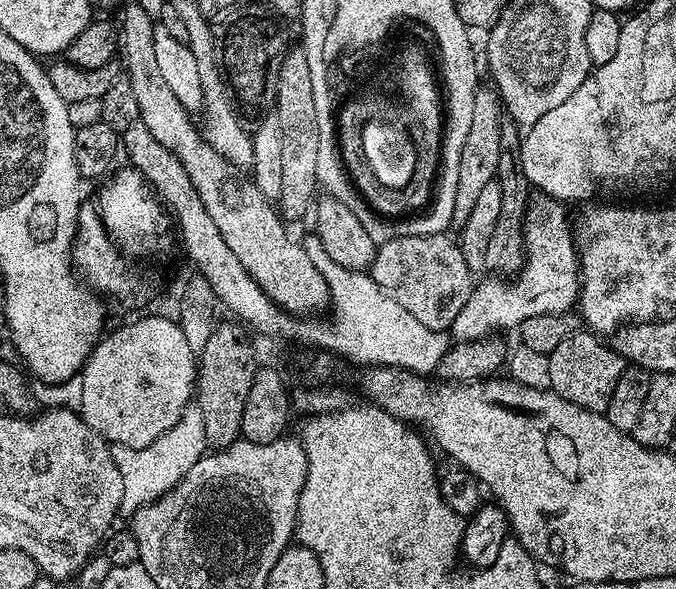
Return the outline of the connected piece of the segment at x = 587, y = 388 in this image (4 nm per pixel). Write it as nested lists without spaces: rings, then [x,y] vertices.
[[[577,330],[574,334],[570,334],[570,338],[563,340],[560,345],[554,346],[554,350],[548,353],[548,361],[550,362],[551,391],[566,398],[566,402],[570,402],[574,406],[604,414],[608,411],[610,394],[614,394],[614,385],[617,384],[618,378],[622,378],[626,360],[616,351],[615,347],[609,343],[608,345],[603,344],[600,340],[603,339],[591,330]]]

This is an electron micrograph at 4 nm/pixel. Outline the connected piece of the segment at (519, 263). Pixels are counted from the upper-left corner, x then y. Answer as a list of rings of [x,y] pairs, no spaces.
[[[511,119],[500,121],[500,157],[494,183],[502,192],[502,206],[498,210],[498,223],[494,225],[494,235],[490,238],[490,246],[486,250],[484,268],[492,274],[519,273],[524,266],[524,213],[530,199],[530,185],[526,174],[520,169],[520,141],[522,132]]]

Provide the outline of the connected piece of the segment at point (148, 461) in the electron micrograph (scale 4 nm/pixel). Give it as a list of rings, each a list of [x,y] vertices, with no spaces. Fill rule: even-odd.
[[[193,402],[178,418],[178,422],[162,438],[150,442],[145,448],[127,448],[121,444],[111,445],[112,457],[118,466],[118,474],[122,474],[122,486],[125,497],[132,498],[135,492],[152,492],[163,494],[170,487],[168,468],[186,470],[192,465],[194,453],[192,448],[202,444],[202,425],[200,423],[199,403]]]

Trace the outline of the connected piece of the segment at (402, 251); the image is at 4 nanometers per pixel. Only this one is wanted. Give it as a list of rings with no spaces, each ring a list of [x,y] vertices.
[[[447,231],[435,232],[434,234],[418,234],[417,236],[399,236],[379,245],[376,257],[372,260],[370,275],[374,283],[383,290],[406,314],[414,314],[422,326],[426,326],[435,332],[444,332],[451,329],[454,318],[462,306],[470,298],[474,287],[473,269],[466,266],[466,258],[462,254],[459,243],[448,237]]]

